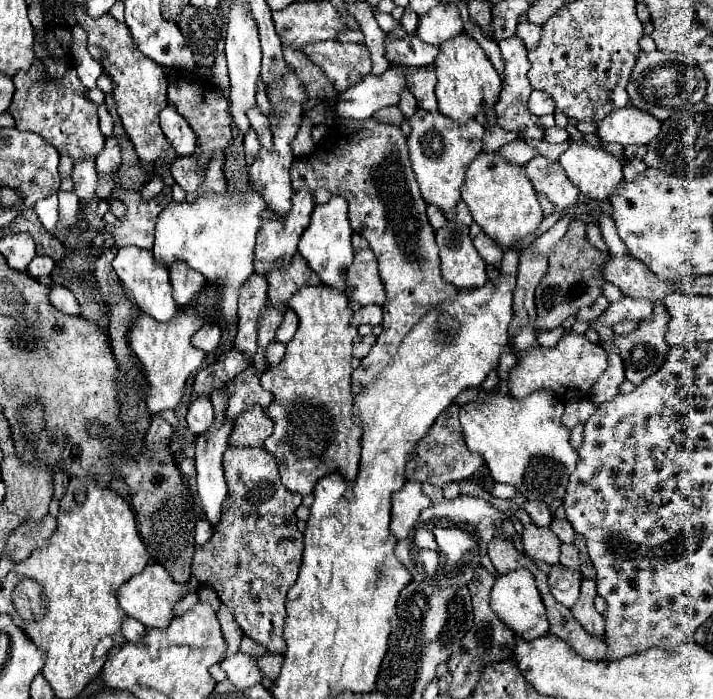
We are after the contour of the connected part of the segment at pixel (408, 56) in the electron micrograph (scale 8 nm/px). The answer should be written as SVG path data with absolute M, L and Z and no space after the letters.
M409 35L405 39L387 37L385 39L385 49L387 49L387 59L391 63L417 65L417 67L433 65L433 61L435 61L435 57L439 53L439 47L427 45L415 35Z

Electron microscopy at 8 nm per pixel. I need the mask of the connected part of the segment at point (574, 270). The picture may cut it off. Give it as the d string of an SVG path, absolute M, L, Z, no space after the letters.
M575 217L563 235L563 239L555 245L555 249L549 255L549 269L547 275L541 279L539 287L535 289L535 327L537 331L551 331L559 327L567 317L575 315L581 307L591 307L595 299L601 295L601 289L597 285L597 275L603 271L603 263L609 259L609 255L599 253L587 243L585 237L585 221Z

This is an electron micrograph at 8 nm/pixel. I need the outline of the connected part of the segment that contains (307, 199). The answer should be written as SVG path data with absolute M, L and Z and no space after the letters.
M309 189L293 191L291 199L293 199L291 213L287 213L287 217L283 217L283 221L279 221L279 217L271 217L271 213L267 213L267 209L263 209L263 213L261 213L261 227L257 233L257 247L255 247L255 273L265 275L273 267L283 267L297 253L299 237L309 225L309 217L315 207L315 201L313 201L313 193L309 193Z

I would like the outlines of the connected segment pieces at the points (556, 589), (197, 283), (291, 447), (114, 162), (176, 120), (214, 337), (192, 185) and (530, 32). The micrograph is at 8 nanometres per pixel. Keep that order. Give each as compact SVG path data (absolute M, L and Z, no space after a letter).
M553 565L549 571L549 585L553 597L565 605L571 607L575 605L579 597L579 587L581 587L581 573L577 569L569 569L563 565Z
M181 261L171 265L169 273L173 285L173 299L177 301L177 305L191 303L191 297L199 295L207 283L199 271L191 269L189 265L181 265Z
M329 285L303 287L295 297L291 297L289 307L299 317L299 327L295 337L287 343L285 357L279 365L271 367L261 375L261 385L273 393L273 403L265 407L265 415L273 421L273 433L265 441L265 449L277 457L281 483L299 495L313 493L317 479L327 473L339 471L347 481L355 479L359 467L359 419L353 413L351 395L351 359L353 359L353 337L357 327L349 327L353 311L349 307L347 291L331 289Z
M109 137L105 141L103 153L97 157L97 171L99 173L111 173L111 171L119 169L119 165L121 165L121 151L119 151L117 137Z
M167 105L161 111L159 119L161 119L161 129L163 129L165 137L169 139L169 143L177 151L177 155L193 155L195 133L189 127L187 119L183 115L179 115L179 111L173 105Z
M205 323L191 339L191 343L197 349L203 349L205 353L213 351L219 341L221 341L221 329L219 329L219 325L213 325L213 323Z
M199 155L195 157L179 157L175 159L173 167L171 167L171 175L177 181L177 185L181 185L187 193L197 191L201 181L203 181L203 173L195 173L199 167Z
M521 21L517 27L517 35L523 39L527 51L535 49L535 45L539 45L539 37L541 37L541 25L535 25L531 21Z

